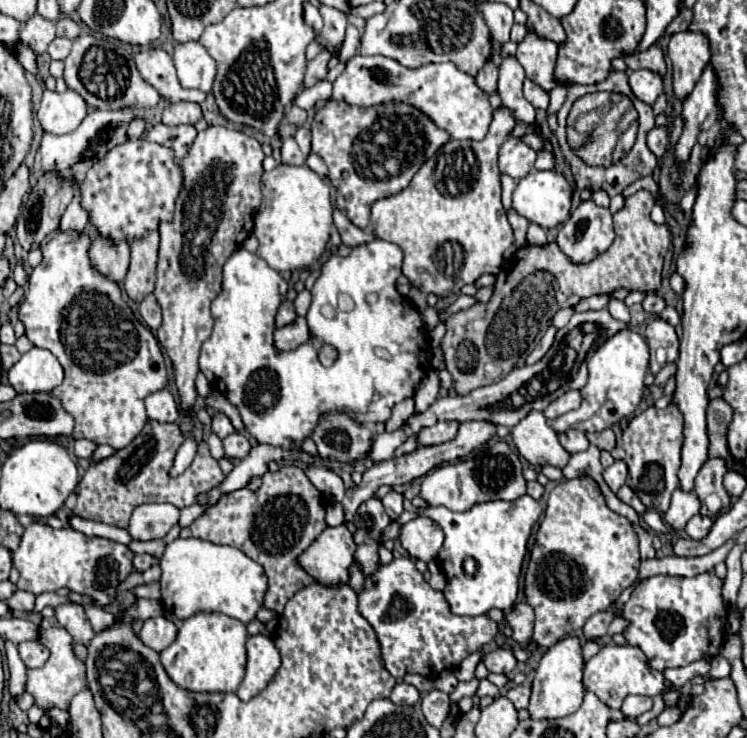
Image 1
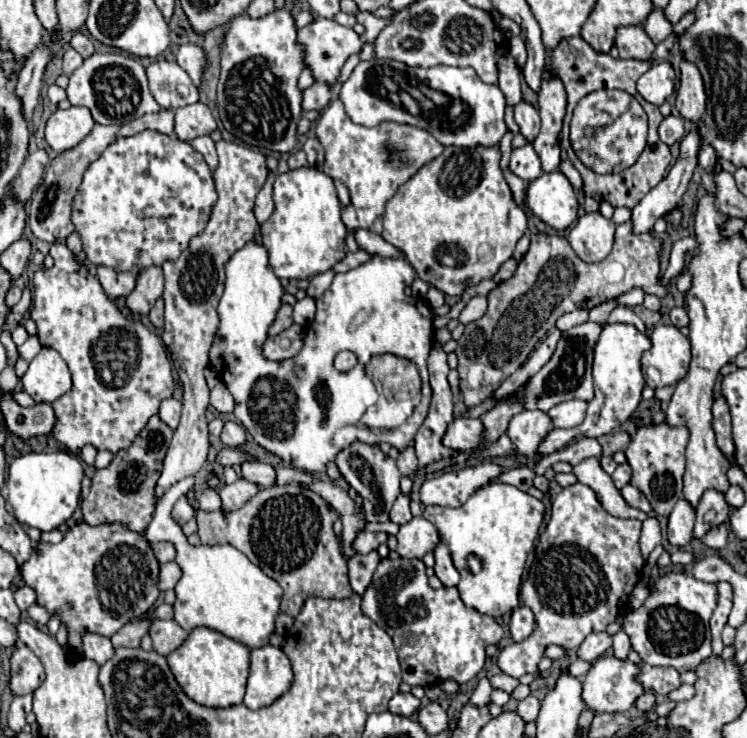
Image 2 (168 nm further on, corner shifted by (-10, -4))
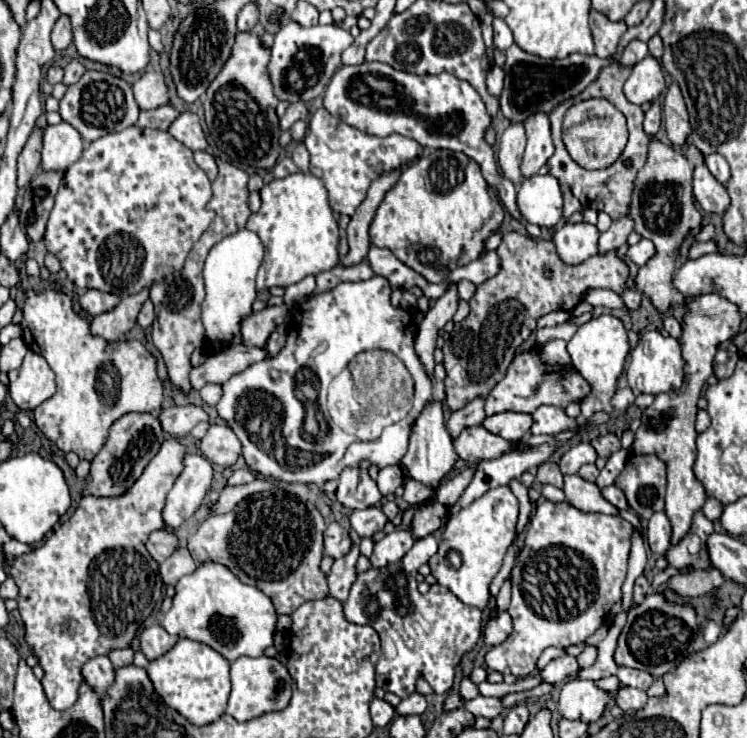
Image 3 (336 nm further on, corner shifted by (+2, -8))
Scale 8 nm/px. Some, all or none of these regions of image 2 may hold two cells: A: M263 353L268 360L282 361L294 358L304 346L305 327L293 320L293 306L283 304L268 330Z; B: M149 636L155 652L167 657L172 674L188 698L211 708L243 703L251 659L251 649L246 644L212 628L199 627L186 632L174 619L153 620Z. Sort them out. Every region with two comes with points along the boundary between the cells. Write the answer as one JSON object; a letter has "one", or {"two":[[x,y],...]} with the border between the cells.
{"A":{"two":[[295,323],[276,335],[269,337]]},"B":{"two":[[189,632],[184,641],[166,656]]}}

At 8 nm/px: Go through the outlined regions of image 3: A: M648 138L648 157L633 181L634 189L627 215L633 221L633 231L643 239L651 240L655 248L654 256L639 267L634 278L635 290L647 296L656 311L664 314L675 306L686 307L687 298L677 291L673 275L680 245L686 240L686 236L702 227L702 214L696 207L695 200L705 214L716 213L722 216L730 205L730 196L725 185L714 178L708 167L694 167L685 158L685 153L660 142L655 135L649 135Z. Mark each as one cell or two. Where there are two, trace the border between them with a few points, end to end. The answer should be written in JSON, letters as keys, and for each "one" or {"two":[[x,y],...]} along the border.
{"A":{"two":[[695,167],[692,170],[692,192],[695,199]]}}

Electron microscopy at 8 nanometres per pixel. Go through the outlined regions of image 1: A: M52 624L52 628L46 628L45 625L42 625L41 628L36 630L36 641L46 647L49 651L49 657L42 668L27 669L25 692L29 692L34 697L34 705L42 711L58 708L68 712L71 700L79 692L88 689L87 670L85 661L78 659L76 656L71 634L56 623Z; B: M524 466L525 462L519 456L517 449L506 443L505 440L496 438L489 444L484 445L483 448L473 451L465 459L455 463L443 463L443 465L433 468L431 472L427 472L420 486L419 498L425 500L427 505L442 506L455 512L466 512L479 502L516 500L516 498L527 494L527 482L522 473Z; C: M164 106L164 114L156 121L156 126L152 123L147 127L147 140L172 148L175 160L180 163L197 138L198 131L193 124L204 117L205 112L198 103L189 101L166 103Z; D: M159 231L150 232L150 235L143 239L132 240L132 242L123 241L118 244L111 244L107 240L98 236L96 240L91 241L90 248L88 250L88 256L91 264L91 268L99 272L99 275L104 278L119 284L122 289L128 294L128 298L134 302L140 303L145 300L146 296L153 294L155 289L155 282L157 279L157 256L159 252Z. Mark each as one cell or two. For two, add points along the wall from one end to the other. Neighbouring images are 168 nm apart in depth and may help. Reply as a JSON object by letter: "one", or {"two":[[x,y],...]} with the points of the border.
{"A":"one","B":"one","C":{"two":[[159,121],[168,125],[180,123],[190,123],[192,125]]},"D":{"two":[[129,243],[130,259],[125,278],[121,283],[122,285]]}}

